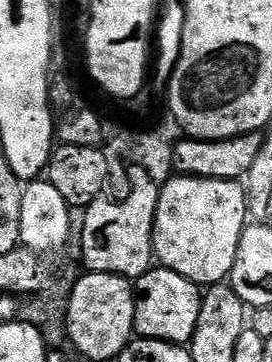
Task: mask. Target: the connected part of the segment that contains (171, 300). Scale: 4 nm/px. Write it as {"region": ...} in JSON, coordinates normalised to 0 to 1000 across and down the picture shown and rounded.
{"region":[[[566,738],[504,768],[493,845],[493,914],[511,934],[680,956],[713,934],[721,892],[735,881],[743,809],[732,790],[676,771],[676,760],[647,760],[647,749],[629,743]]]}

